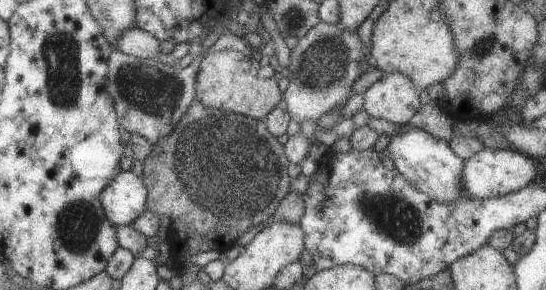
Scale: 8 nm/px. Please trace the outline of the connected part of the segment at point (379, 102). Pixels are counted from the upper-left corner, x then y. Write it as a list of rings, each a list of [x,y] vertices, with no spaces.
[[[389,73],[362,93],[362,110],[369,117],[403,125],[420,108],[418,92],[403,74]]]

